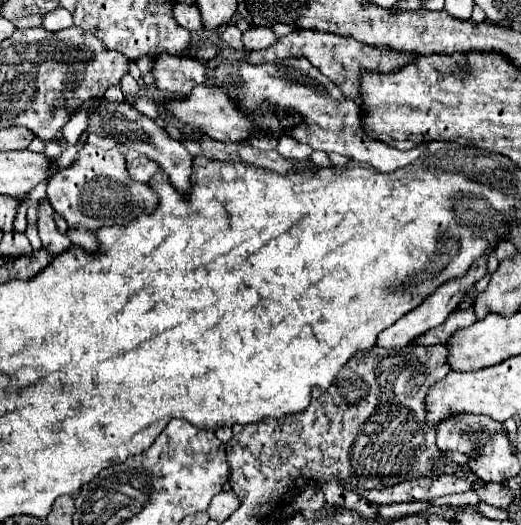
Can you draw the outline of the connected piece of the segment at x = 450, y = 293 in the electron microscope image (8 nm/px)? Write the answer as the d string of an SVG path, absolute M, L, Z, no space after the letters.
M488 255L480 257L480 259L474 263L474 267L470 269L470 273L468 273L466 277L456 279L456 281L448 281L446 285L442 285L440 289L436 289L436 293L434 293L432 297L428 297L422 305L418 305L418 309L406 313L406 315L402 317L402 321L396 321L390 329L384 329L384 331L378 335L378 343L376 343L376 345L384 347L384 349L400 349L400 347L410 345L410 343L412 343L414 339L418 339L422 333L426 333L426 331L434 329L436 325L444 323L444 319L456 309L456 305L460 303L460 299L466 295L468 287L472 287L478 279L482 279L482 277L486 275L486 259L488 259Z

